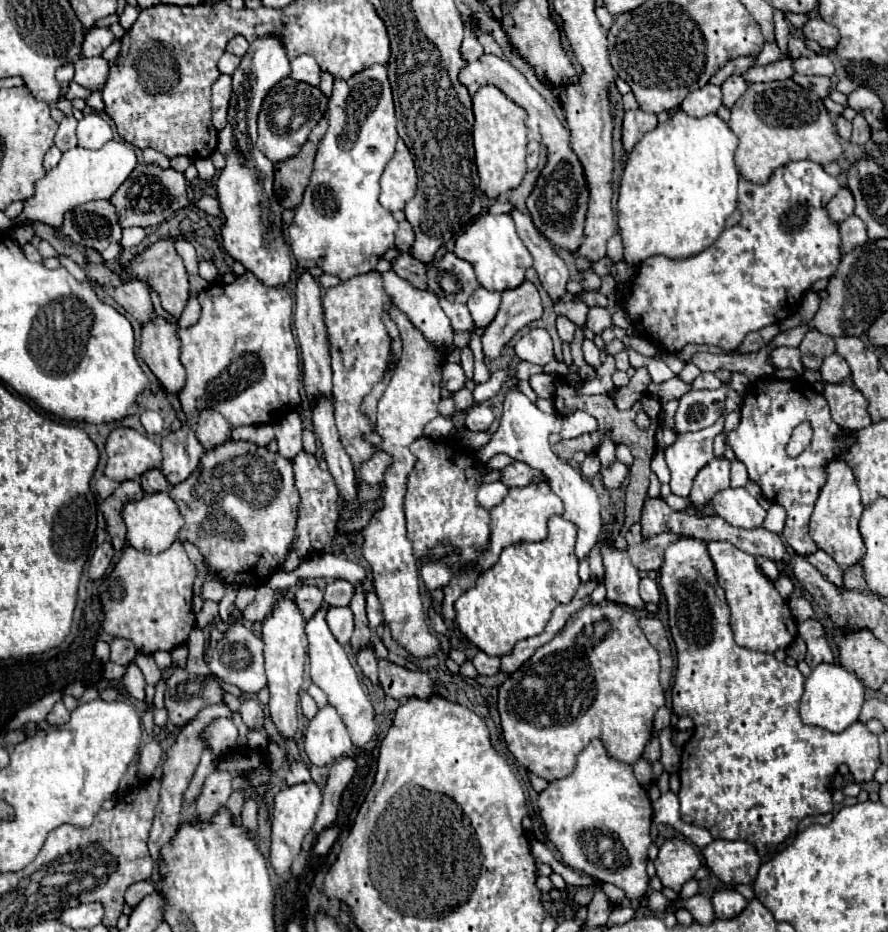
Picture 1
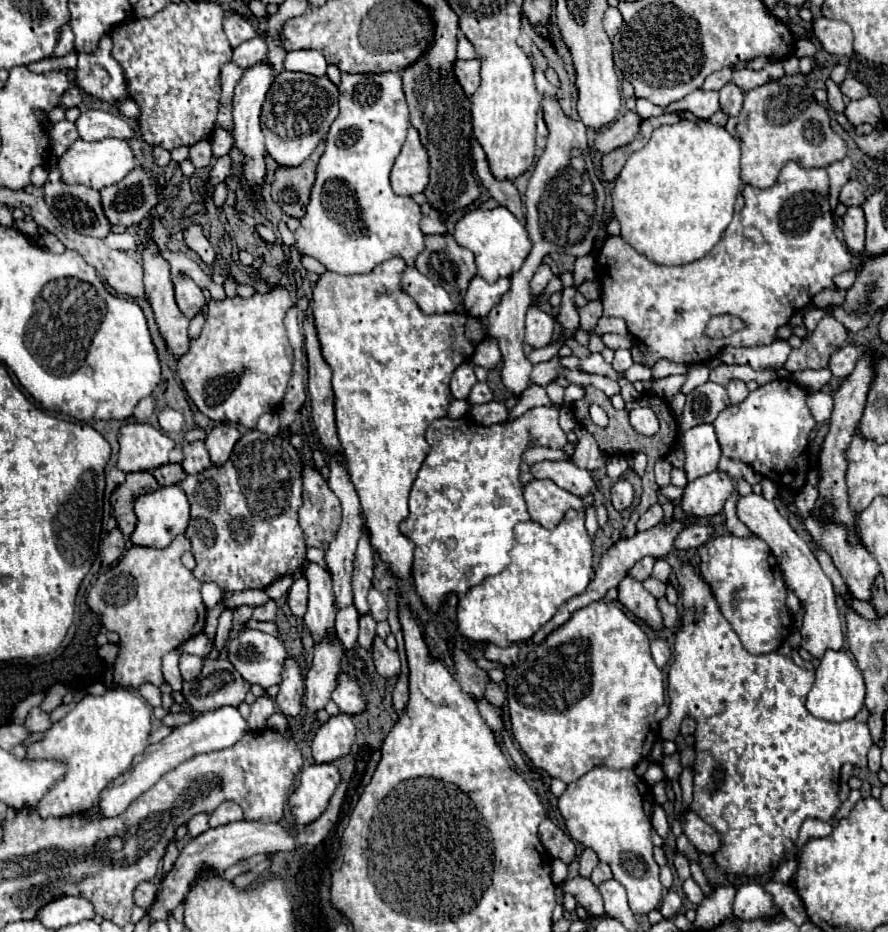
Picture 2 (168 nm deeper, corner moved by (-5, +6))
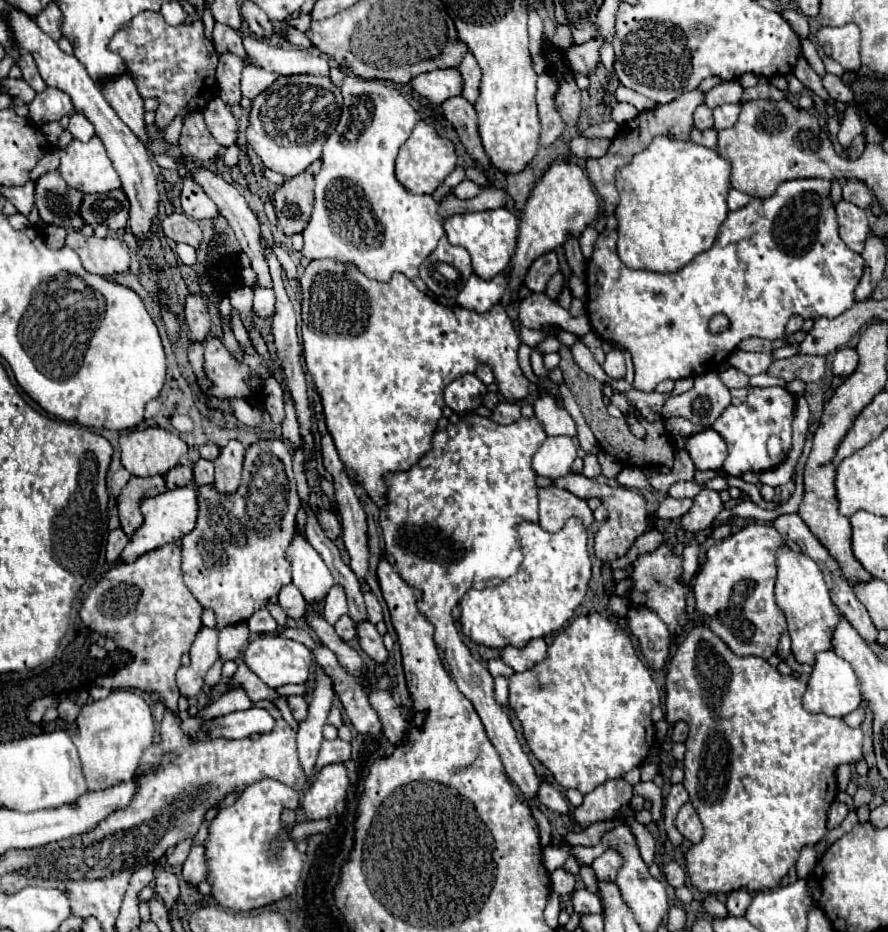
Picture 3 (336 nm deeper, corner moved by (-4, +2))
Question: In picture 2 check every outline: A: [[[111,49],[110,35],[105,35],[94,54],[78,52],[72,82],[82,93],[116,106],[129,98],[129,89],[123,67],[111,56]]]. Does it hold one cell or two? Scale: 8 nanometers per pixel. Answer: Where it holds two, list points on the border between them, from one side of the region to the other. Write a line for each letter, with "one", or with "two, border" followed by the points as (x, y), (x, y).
A: one

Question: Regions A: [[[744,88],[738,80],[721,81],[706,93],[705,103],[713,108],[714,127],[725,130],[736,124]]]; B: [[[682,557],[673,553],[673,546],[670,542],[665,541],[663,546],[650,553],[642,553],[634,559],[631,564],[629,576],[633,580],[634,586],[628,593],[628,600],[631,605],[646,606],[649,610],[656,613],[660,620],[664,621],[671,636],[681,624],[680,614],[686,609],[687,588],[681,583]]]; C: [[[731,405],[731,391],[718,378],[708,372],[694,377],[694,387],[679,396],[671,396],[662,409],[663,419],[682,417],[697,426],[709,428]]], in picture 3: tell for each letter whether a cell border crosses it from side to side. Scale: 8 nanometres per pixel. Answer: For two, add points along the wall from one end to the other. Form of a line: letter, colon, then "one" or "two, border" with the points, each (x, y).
A: two, border (740, 103), (720, 103), (713, 109)
B: one
C: one

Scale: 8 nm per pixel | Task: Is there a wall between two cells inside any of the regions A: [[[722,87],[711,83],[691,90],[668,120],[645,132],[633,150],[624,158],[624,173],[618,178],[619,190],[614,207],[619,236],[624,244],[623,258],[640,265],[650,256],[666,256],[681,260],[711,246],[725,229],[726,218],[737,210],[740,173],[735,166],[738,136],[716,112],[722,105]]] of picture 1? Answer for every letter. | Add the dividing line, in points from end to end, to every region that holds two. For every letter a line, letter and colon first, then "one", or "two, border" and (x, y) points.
A: two, border (678, 108), (695, 116), (710, 112), (715, 113)

